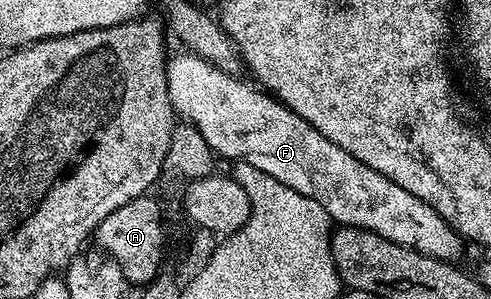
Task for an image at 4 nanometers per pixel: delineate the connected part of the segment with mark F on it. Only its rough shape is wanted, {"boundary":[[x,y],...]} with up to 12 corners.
{"boundary":[[191,51],[171,106],[222,161],[437,260],[463,238],[276,96]]}

